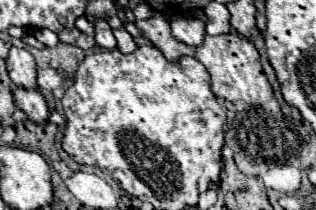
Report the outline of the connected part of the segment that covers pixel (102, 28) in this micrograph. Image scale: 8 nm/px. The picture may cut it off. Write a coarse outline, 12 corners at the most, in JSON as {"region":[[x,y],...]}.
{"region":[[105,20],[95,22],[95,40],[101,48],[117,46],[113,30]]}

